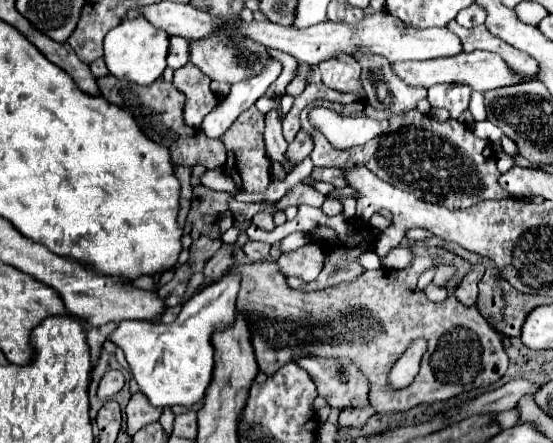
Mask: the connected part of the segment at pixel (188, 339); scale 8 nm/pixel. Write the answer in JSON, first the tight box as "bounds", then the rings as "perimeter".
{"bounds":[110,274,238,406],"perimeter":[[[226,274],[222,280],[206,286],[200,294],[194,294],[180,310],[178,318],[168,326],[164,322],[152,324],[148,320],[124,320],[118,324],[116,330],[110,334],[110,340],[124,350],[124,356],[134,380],[140,386],[140,392],[148,396],[150,404],[154,406],[192,406],[200,402],[210,386],[212,370],[214,370],[214,346],[212,334],[230,328],[236,320],[236,296],[238,296],[238,276]]]}

